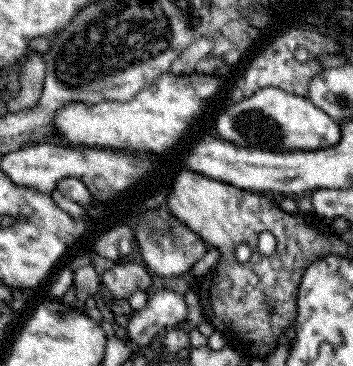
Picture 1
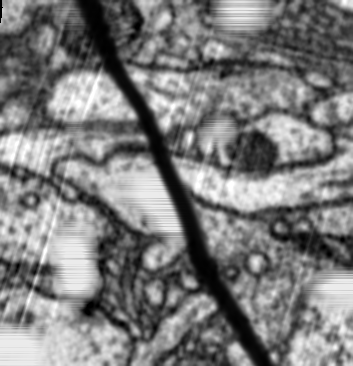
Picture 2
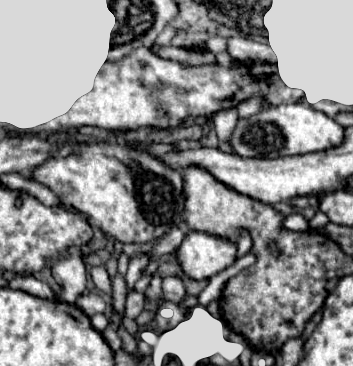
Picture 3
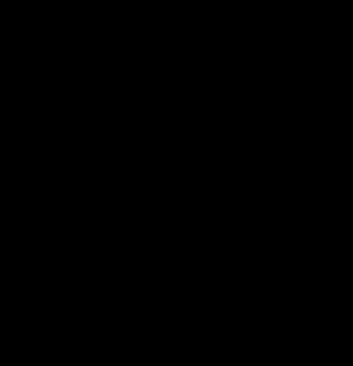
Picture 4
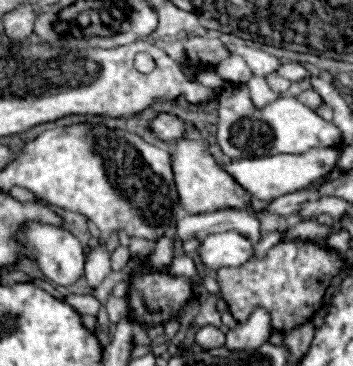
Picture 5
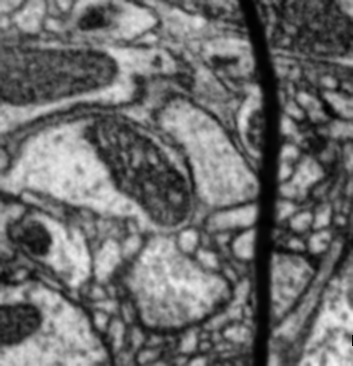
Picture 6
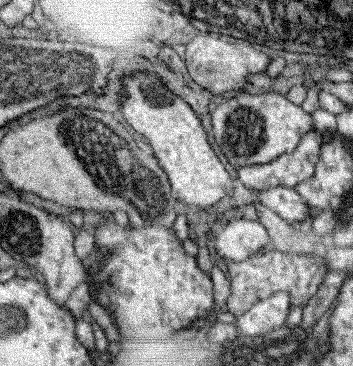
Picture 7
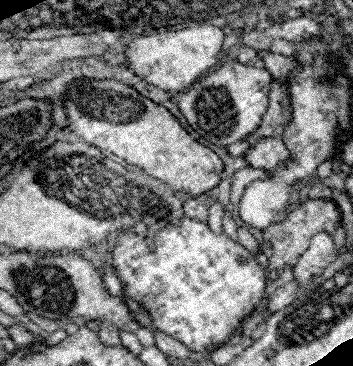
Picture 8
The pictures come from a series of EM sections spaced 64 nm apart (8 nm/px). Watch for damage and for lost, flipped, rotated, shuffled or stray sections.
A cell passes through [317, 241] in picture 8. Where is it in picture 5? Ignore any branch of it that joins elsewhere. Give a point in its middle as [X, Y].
[258, 330]

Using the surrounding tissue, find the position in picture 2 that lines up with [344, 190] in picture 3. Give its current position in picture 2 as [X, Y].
[327, 197]

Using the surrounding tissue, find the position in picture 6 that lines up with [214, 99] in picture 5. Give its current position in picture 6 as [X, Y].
[235, 97]

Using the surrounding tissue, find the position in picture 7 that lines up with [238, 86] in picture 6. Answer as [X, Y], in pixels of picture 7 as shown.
[217, 88]

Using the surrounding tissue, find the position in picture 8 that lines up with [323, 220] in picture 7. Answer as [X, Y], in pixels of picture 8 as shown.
[325, 157]

